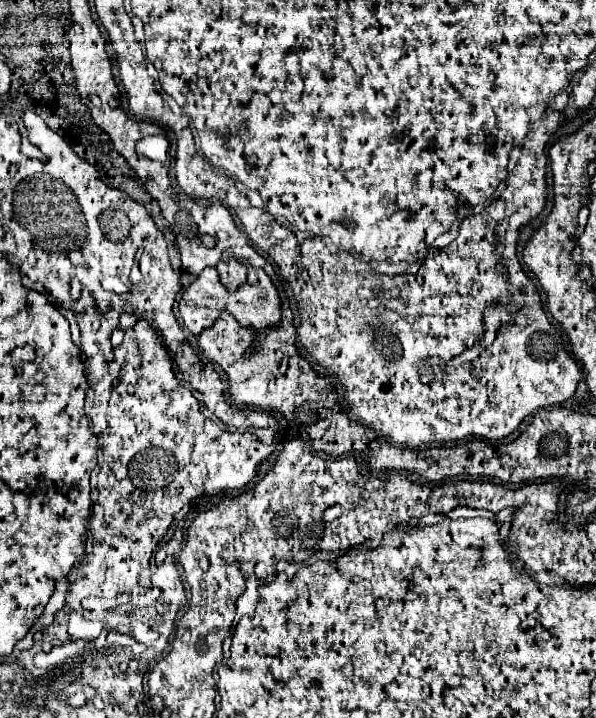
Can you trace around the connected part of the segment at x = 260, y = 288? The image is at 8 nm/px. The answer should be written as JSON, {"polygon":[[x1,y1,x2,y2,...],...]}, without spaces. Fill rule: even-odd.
{"polygon":[[253,266,247,268,247,280,235,292,229,292,221,284,215,268,205,268,199,274,199,278,183,292,179,308,181,308,185,326,195,336,199,336,203,330,211,328,221,312,229,312,243,328,253,328,257,332,281,326,281,318,283,318,281,316,281,298,279,298,275,284,271,282,271,278,267,276,267,272,263,268,253,268]]}

